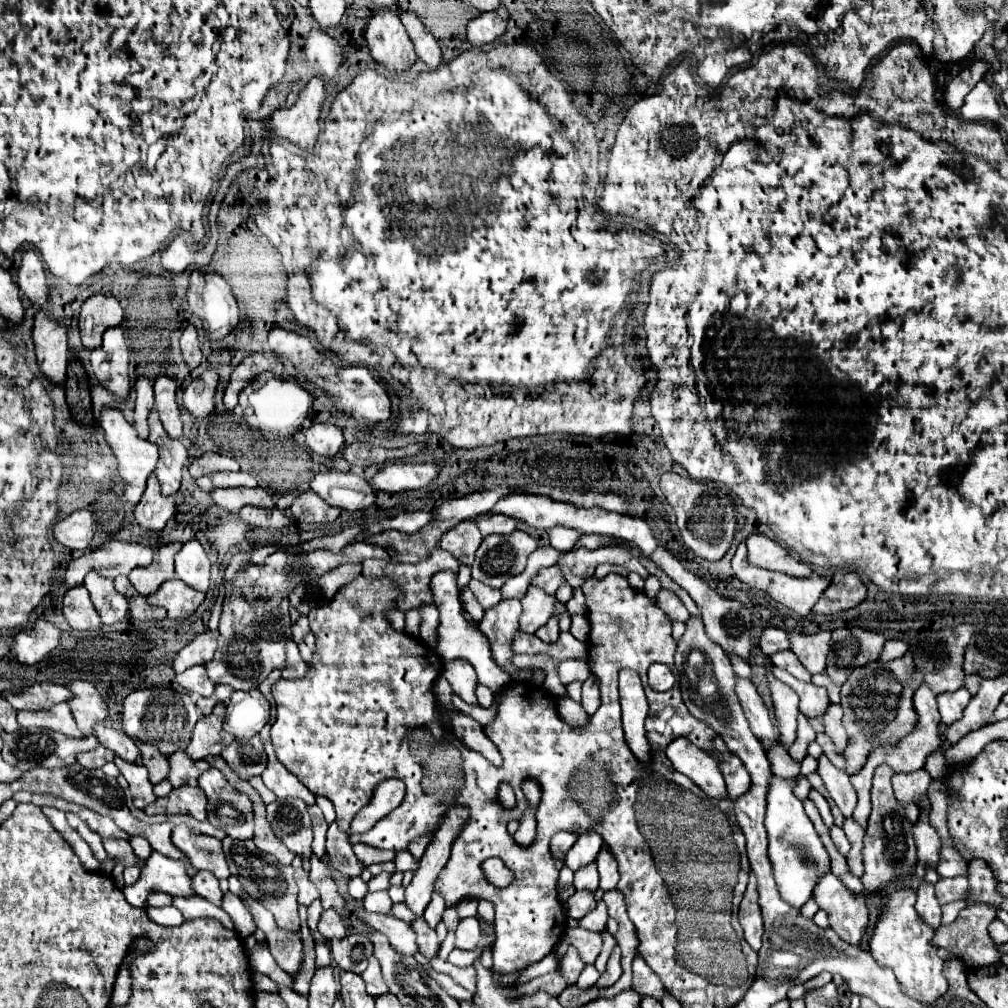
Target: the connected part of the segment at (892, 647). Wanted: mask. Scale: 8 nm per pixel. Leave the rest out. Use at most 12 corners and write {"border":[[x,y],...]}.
{"border":[[887,641],[881,661],[903,657],[907,641]]}

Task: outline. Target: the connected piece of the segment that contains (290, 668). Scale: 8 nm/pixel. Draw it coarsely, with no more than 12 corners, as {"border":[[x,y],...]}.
{"border":[[287,643],[287,663],[281,677],[295,681],[307,675],[307,663],[297,645]]}

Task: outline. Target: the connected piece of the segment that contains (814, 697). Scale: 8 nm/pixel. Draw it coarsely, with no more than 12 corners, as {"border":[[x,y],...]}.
{"border":[[779,667],[771,673],[797,691],[799,709],[807,717],[825,713],[827,691],[805,683]]}

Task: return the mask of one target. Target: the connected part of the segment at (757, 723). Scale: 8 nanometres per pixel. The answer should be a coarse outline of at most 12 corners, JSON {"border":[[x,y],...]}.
{"border":[[737,679],[737,693],[751,731],[765,751],[775,745],[775,727],[755,689]]}

